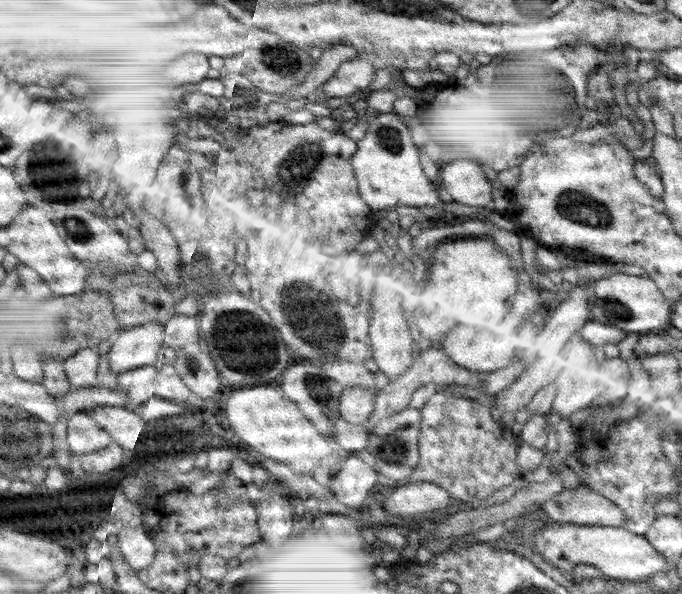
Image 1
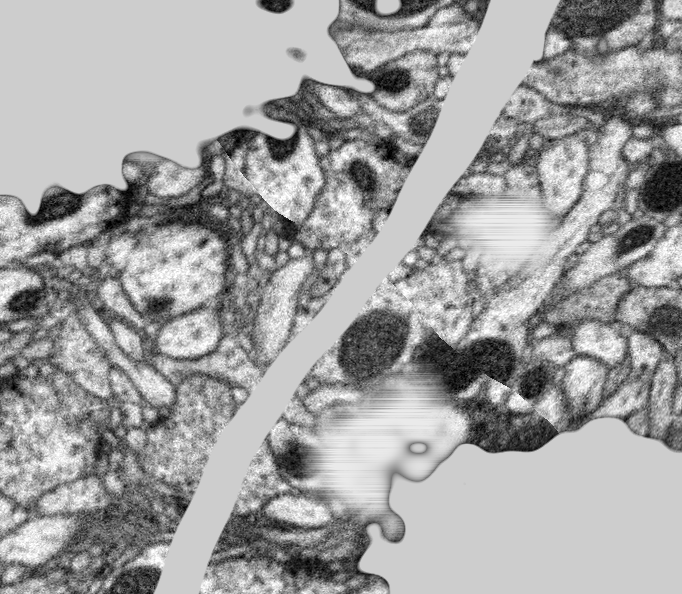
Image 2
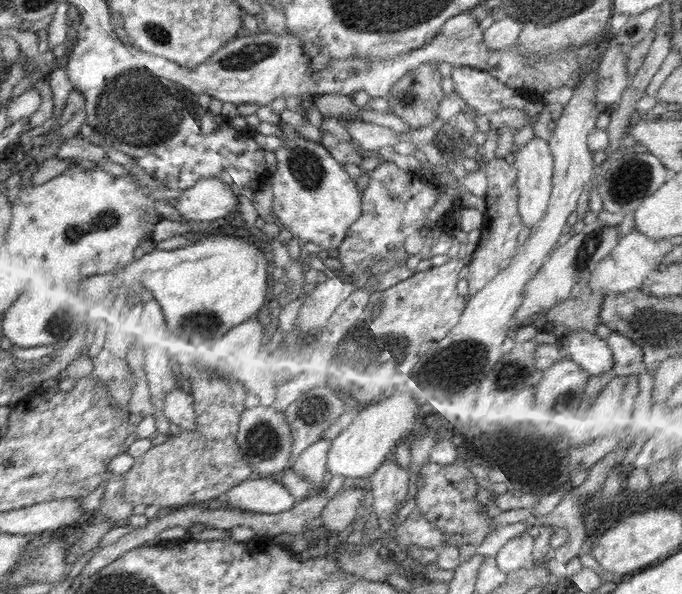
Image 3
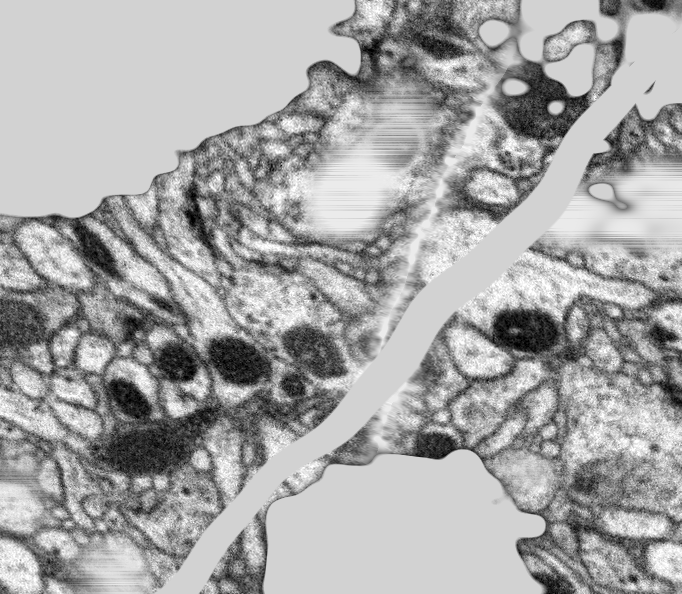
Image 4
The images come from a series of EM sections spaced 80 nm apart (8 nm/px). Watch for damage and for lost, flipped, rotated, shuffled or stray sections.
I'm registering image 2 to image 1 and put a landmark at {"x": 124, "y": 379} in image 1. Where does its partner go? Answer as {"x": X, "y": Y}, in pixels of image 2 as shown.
{"x": 602, "y": 364}

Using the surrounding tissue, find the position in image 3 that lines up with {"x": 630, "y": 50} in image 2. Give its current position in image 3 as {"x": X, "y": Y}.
{"x": 588, "y": 38}

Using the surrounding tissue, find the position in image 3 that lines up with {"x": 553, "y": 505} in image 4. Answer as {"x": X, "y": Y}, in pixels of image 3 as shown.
{"x": 113, "y": 500}

